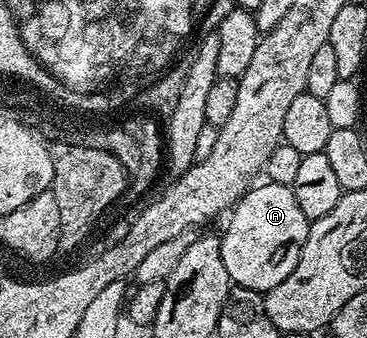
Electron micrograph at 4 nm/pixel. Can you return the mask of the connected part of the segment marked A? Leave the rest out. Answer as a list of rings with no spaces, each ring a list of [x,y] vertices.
[[[260,183],[236,201],[227,217],[228,229],[220,236],[220,245],[222,262],[233,285],[266,293],[298,266],[298,254],[302,254],[310,222],[298,207],[298,198],[294,198],[289,185]]]

